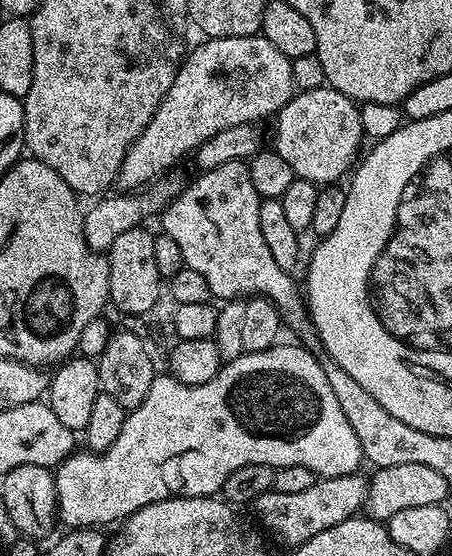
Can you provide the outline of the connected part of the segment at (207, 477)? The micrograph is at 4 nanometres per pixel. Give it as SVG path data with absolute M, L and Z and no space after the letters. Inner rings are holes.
M283 342L264 349L263 351L247 351L240 357L229 360L212 377L212 381L204 381L204 385L184 385L176 381L168 373L159 374L152 381L152 389L148 389L148 397L140 401L135 411L129 412L120 429L120 437L112 441L112 445L101 453L91 453L82 449L68 456L54 471L54 484L56 485L56 497L58 498L58 519L66 522L70 529L80 527L101 528L101 523L114 523L125 521L132 513L136 513L144 505L152 505L156 501L184 497L214 497L221 492L224 481L228 481L228 473L241 469L244 465L268 465L272 468L287 467L288 465L304 465L304 469L312 469L315 477L324 479L344 477L359 470L364 460L360 441L356 441L356 433L352 433L352 425L348 425L348 417L344 417L344 409L340 409L340 401L336 393L332 393L332 385L328 385L328 377L324 377L322 359L315 352L305 346L293 347L292 344Z

